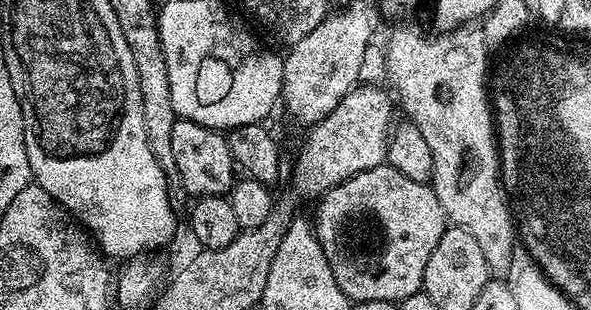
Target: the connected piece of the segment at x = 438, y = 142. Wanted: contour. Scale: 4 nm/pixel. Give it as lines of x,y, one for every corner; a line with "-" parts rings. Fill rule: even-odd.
473,24
433,36
422,38
415,30
397,31
387,46
387,74
395,85
397,98
399,93
404,108
411,113
408,114
410,121
421,128
421,136
425,136
429,150
433,152
431,187
441,200
448,221
454,226
465,228
480,245
488,275
496,281
508,283
517,275
517,268
528,257
528,252
519,238
507,193
502,187
497,132
486,86
489,47
482,29

